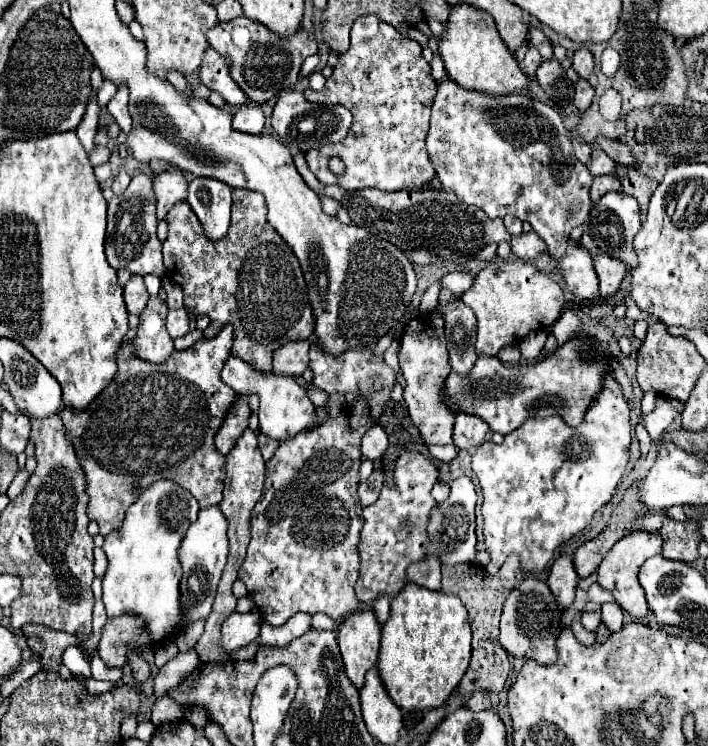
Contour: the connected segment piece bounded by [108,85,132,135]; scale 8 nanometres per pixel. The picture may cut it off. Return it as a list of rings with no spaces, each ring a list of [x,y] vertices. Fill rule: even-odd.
[[[120,85],[116,95],[112,97],[112,101],[108,103],[108,111],[112,113],[112,117],[120,125],[122,133],[128,135],[132,131],[132,119],[128,115],[128,89],[124,89],[124,85]]]

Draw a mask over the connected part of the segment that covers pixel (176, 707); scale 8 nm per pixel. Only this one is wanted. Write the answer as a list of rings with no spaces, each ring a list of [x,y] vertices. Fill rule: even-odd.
[[[162,697],[154,705],[154,725],[162,725],[168,721],[176,721],[184,717],[184,707],[172,697]]]

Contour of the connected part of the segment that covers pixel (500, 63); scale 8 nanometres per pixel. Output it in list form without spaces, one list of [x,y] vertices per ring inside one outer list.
[[[470,5],[452,7],[448,29],[440,39],[440,55],[450,79],[464,85],[466,89],[478,89],[482,93],[492,95],[522,93],[528,89],[526,73],[522,73],[518,61],[512,57],[512,53],[500,39],[496,23],[492,21],[490,13],[482,9]]]

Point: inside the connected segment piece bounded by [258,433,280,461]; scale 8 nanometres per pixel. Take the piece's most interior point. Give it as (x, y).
(267, 446)

